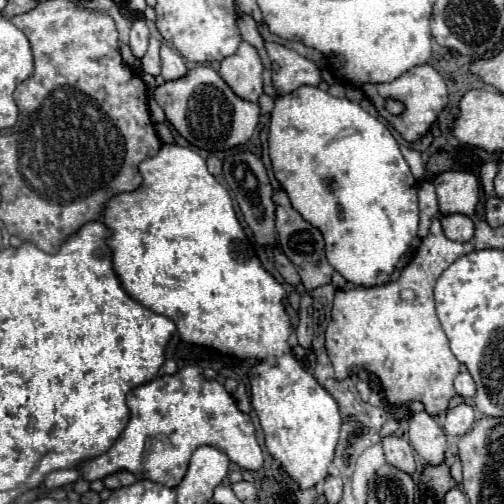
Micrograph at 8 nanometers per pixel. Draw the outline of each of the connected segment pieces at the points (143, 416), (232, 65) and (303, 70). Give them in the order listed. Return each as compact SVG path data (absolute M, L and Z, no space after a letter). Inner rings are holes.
M186 366L174 376L158 376L128 392L130 422L112 448L96 458L78 464L84 480L102 480L118 470L132 472L138 480L152 480L176 488L186 470L192 452L198 446L214 446L228 454L230 462L242 470L258 470L264 462L263 451L254 436L248 414L236 408L234 398L216 380L206 380L200 366Z
M242 42L238 50L224 58L220 64L220 76L236 92L236 96L256 102L262 94L262 62L256 48Z
M266 42L268 56L272 60L272 82L274 88L278 90L280 96L294 92L296 88L308 84L308 86L318 86L322 80L322 74L318 66L300 56L298 52L280 46L280 44L268 44Z

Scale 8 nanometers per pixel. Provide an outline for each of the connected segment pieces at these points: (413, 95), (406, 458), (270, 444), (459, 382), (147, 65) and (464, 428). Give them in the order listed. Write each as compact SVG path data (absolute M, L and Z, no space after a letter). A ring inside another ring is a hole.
M422 64L422 66L414 66L410 68L406 74L402 74L400 78L396 78L394 82L388 84L364 84L362 92L368 96L368 100L376 106L376 110L380 112L380 116L384 116L406 142L416 142L422 136L428 134L430 126L436 122L438 114L444 110L446 106L446 82L444 78L430 66L430 64ZM386 98L398 98L404 102L406 110L402 116L392 116L384 110L384 100Z
M384 436L382 438L382 448L384 448L384 458L388 464L412 474L414 472L414 448L398 438L398 436Z
M164 143L156 156L140 164L140 174L144 178L142 186L112 198L104 214L104 224L112 230L108 246L112 248L114 270L124 290L152 312L168 316L178 326L184 342L208 346L240 360L254 358L250 398L266 434L266 448L300 488L316 486L328 476L342 418L332 394L294 356L288 342L294 326L286 312L286 290L260 264L254 244L246 238L236 218L228 190L206 170L206 160L200 154L178 144Z
M462 372L462 374L456 376L456 380L454 380L454 388L456 388L456 392L458 392L460 396L464 396L464 398L472 398L474 392L476 392L474 380L472 380L472 376L470 376L468 372Z
M150 38L150 48L148 48L146 56L142 58L142 68L144 68L144 72L148 72L148 74L152 74L152 76L158 76L158 74L160 74L158 48L160 48L160 42L158 42L156 38Z
M458 404L456 408L448 410L448 416L444 420L444 430L446 434L462 436L472 428L472 424L474 424L474 408L468 404Z

